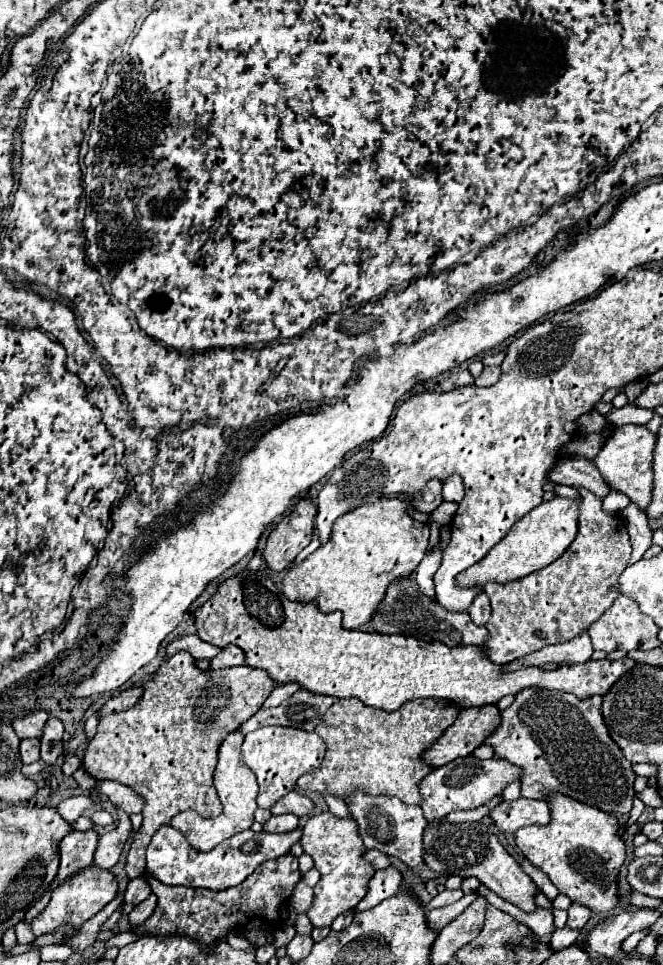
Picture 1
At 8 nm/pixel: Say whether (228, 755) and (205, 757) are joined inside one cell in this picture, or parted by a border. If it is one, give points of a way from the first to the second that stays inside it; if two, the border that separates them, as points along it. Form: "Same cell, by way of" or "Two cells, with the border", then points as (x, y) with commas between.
Two cells, with the border (222, 811), (222, 804), (213, 784), (213, 776), (217, 767), (219, 748), (223, 740), (231, 732), (238, 731)

